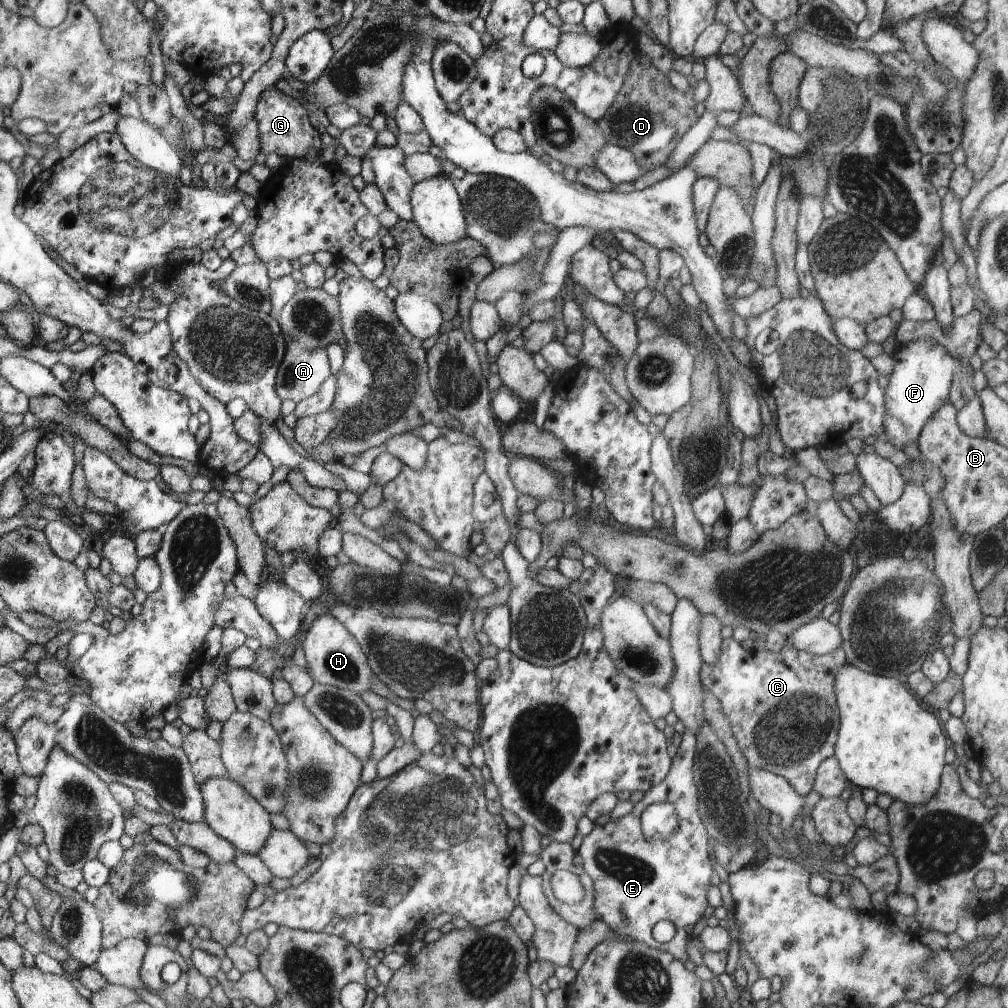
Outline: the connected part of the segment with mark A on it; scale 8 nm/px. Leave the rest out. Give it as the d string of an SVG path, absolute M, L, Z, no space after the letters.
M290 341L283 364L279 366L275 389L280 398L299 403L316 394L331 375L326 349L309 351Z

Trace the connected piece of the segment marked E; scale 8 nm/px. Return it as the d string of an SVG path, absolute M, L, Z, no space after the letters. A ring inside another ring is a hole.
M683 730L682 731L683 739L680 744L680 747L677 748L676 755L672 758L672 768L668 773L668 778L664 777L664 782L659 782L658 785L654 785L650 792L645 792L642 800L638 803L633 805L632 811L629 812L627 815L620 817L616 820L610 820L608 823L601 825L594 825L592 831L588 835L584 835L582 844L580 848L577 850L578 854L583 858L583 867L586 871L586 874L590 876L593 880L593 887L595 890L595 899L594 899L594 910L596 911L597 918L603 920L610 926L612 930L614 930L618 935L626 935L630 936L634 942L640 942L647 944L649 947L658 949L659 951L664 951L670 954L675 955L680 962L684 962L686 958L688 958L688 942L690 942L690 938L692 938L692 934L688 934L688 926L692 928L692 926L696 926L698 920L704 916L704 910L708 908L708 900L706 900L706 890L708 890L708 884L710 884L710 874L712 874L713 866L710 864L710 850L708 850L708 831L707 827L704 826L703 819L699 813L699 792L697 786L694 782L693 777L693 766L696 756L696 749L697 749L697 736L690 731ZM654 802L665 802L665 803L672 803L675 808L677 809L677 813L679 814L679 827L677 828L676 836L670 836L667 839L658 839L655 841L654 839L648 839L646 835L643 833L642 827L642 814L643 810L647 808L647 806L653 805ZM660 920L670 920L672 924L674 924L676 928L675 936L669 941L660 944L658 941L654 939L652 936L652 928L657 922Z

